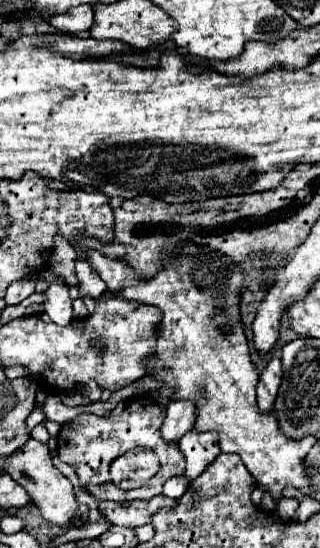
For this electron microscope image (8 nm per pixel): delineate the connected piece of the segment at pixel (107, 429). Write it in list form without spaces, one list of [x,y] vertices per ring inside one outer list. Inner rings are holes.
[[[129,398],[121,402],[111,416],[101,418],[91,412],[83,412],[71,422],[63,424],[57,436],[59,444],[59,458],[73,466],[77,470],[81,488],[85,488],[93,498],[97,500],[107,500],[107,502],[131,502],[131,500],[149,500],[157,494],[163,492],[165,480],[173,476],[183,476],[185,472],[185,456],[179,450],[177,442],[167,442],[161,438],[161,424],[165,420],[165,408],[159,406],[151,398]],[[137,446],[147,446],[155,450],[155,454],[161,460],[161,470],[157,476],[149,480],[149,484],[137,488],[137,490],[121,490],[111,484],[109,480],[109,464],[125,454],[127,450],[133,450]]]

